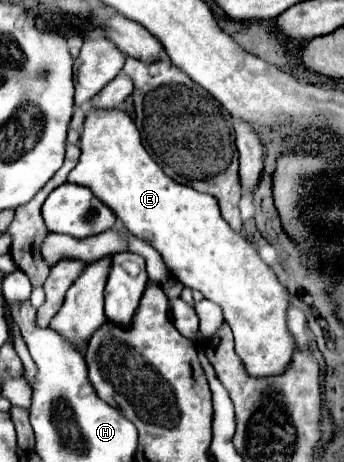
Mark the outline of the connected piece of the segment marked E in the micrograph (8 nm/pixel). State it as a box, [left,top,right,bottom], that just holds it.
[68,110,294,376]

